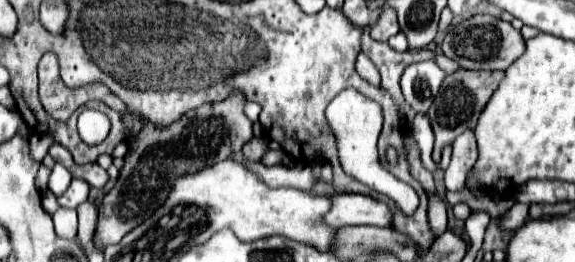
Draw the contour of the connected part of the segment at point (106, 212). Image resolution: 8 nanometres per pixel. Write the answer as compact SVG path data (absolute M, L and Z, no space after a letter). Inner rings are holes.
M232 91L224 101L212 103L208 109L206 105L190 109L182 115L182 119L158 127L146 121L140 113L130 113L124 101L116 95L108 95L108 107L124 115L124 127L130 131L130 137L126 141L128 153L124 157L120 177L100 207L96 223L96 237L100 245L118 243L128 231L144 223L146 217L152 217L152 213L168 199L178 177L196 173L202 167L212 167L214 163L240 153L242 145L254 137L252 121L244 115L246 101L248 99L242 91Z

